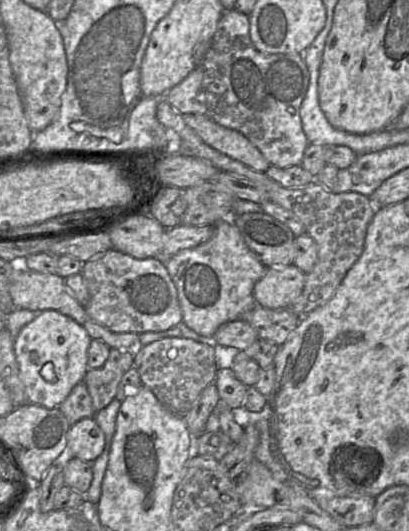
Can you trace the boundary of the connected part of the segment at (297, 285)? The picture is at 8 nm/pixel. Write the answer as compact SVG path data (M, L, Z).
M295 265L268 267L264 276L254 286L256 304L273 310L290 308L302 294L305 280L306 274Z

